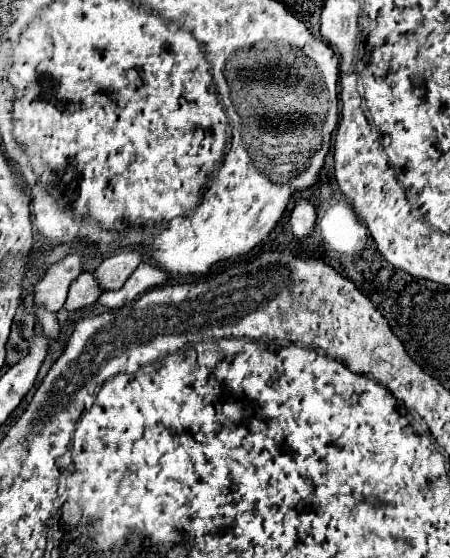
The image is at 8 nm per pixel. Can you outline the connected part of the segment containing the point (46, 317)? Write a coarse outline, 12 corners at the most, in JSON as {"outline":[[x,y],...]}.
{"outline":[[37,305],[37,319],[49,337],[59,335],[57,315]]}

